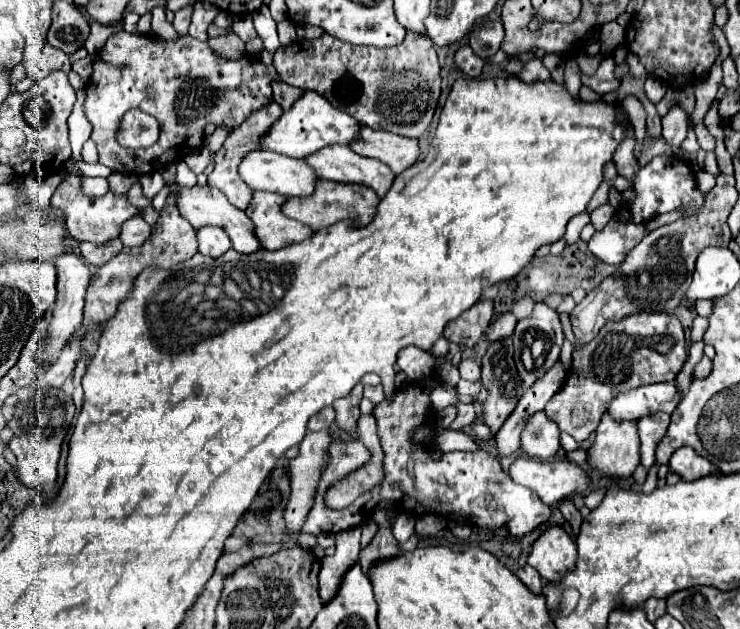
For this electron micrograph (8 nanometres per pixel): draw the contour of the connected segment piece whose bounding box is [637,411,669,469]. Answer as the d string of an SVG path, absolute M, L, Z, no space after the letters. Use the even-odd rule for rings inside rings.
M661 411L649 417L641 417L637 421L637 429L641 437L641 465L645 469L651 469L651 465L655 463L655 445L665 435L667 425L669 425L669 415Z

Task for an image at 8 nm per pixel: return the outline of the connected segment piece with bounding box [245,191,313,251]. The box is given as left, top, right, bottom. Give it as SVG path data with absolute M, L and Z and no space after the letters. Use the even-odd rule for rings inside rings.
M255 191L249 207L245 209L247 217L251 217L255 225L255 237L263 249L275 251L277 247L285 247L287 243L299 243L307 239L313 231L307 225L287 219L281 213L283 195Z

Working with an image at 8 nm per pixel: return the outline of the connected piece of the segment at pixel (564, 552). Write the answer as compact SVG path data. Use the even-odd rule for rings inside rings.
M551 525L533 541L527 563L547 581L559 581L567 567L575 563L575 541L561 525Z

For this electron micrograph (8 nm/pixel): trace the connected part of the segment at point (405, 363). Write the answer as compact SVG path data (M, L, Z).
M407 347L399 351L397 365L403 373L407 373L409 379L423 379L435 369L435 359L419 347Z

